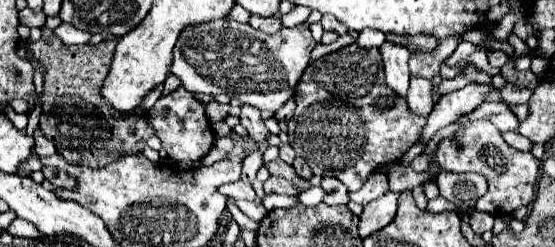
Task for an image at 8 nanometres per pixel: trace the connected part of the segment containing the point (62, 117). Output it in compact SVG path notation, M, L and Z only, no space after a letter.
M58 37L48 41L40 39L30 45L32 53L46 67L40 129L72 165L102 169L126 155L142 153L148 137L156 133L148 123L148 115L140 107L132 113L120 113L100 93L114 59L114 47L116 39L98 45L64 45Z

